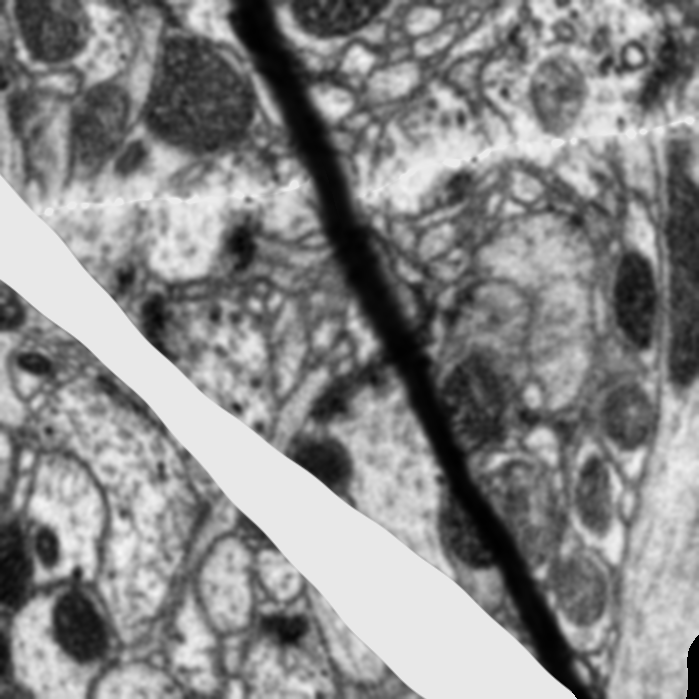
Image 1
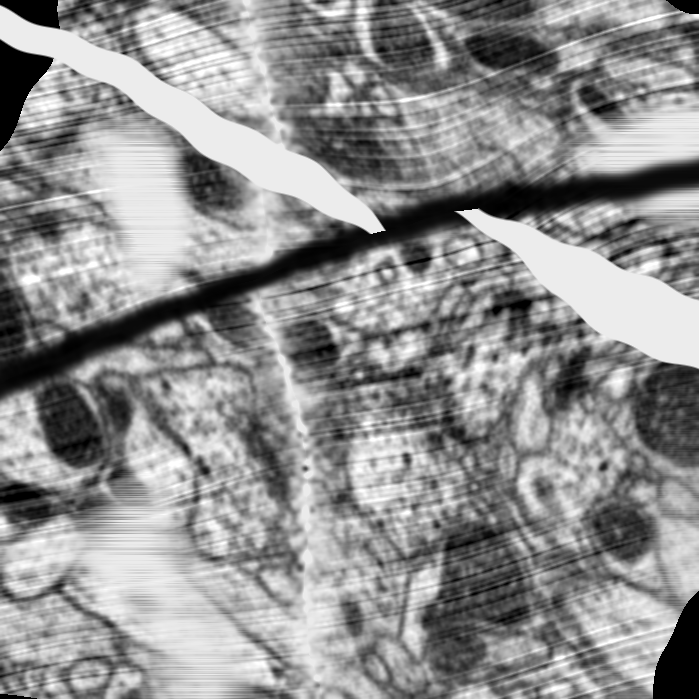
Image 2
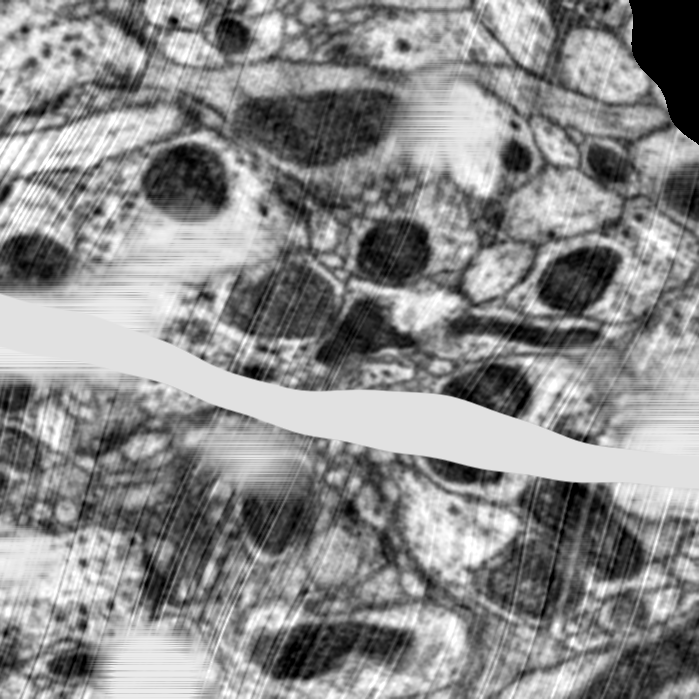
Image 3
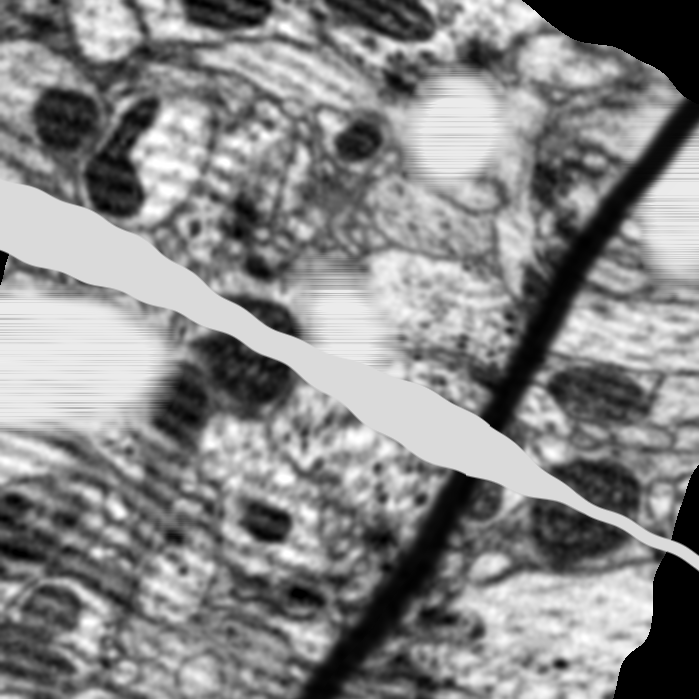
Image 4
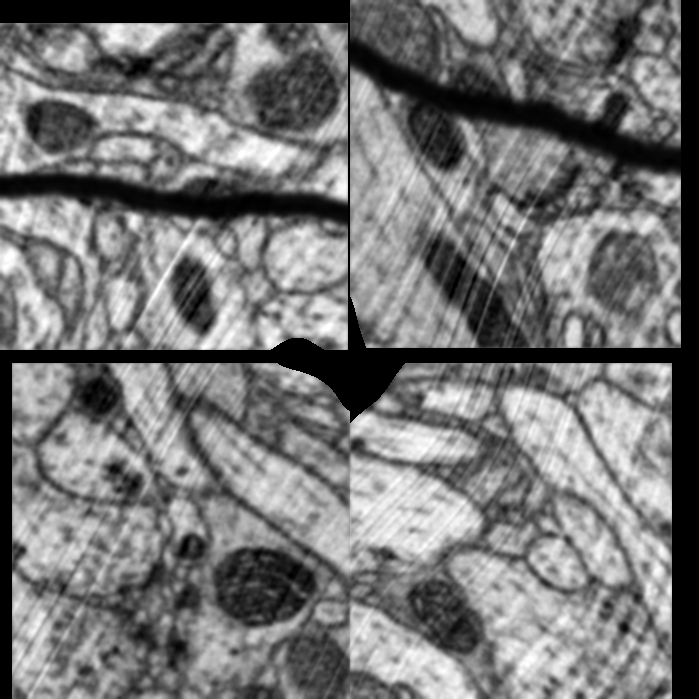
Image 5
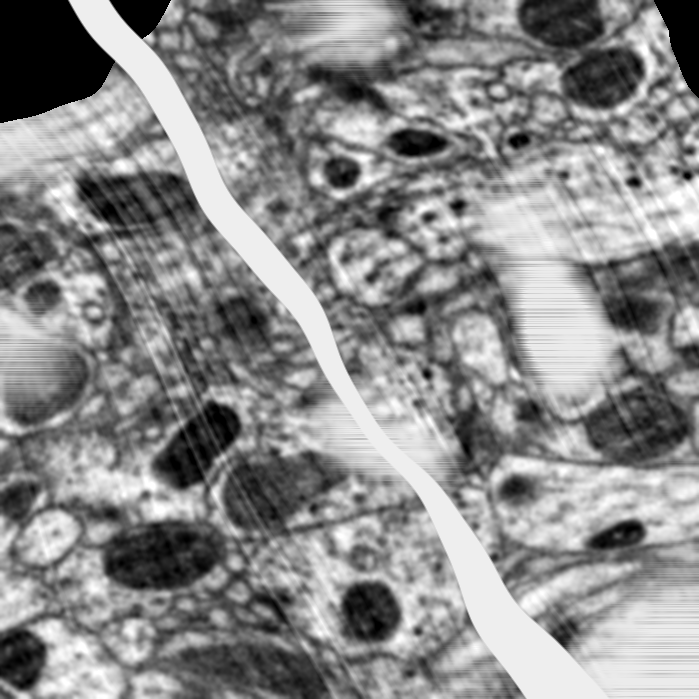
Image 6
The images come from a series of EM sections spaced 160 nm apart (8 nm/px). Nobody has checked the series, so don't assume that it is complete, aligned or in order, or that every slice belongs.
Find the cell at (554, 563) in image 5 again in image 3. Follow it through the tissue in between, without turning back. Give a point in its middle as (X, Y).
(493, 273)

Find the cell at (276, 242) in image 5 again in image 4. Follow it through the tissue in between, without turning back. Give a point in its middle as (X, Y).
(685, 396)

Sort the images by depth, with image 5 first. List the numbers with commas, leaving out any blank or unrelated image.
5, 1, 2, 4, 6, 3

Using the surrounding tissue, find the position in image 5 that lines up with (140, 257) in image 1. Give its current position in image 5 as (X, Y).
(176, 672)

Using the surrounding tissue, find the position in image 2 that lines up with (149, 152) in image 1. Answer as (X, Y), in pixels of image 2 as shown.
(438, 593)

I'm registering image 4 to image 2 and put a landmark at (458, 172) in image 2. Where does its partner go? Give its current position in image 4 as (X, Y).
(214, 680)

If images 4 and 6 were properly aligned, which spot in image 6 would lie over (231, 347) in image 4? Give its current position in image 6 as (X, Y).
(169, 559)

